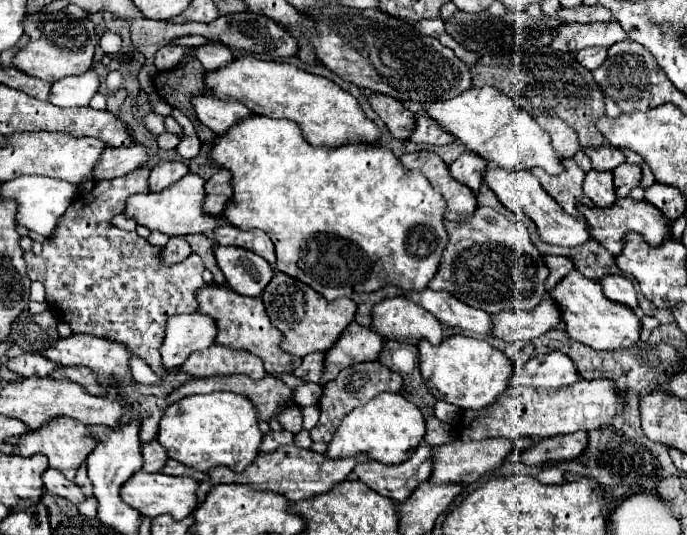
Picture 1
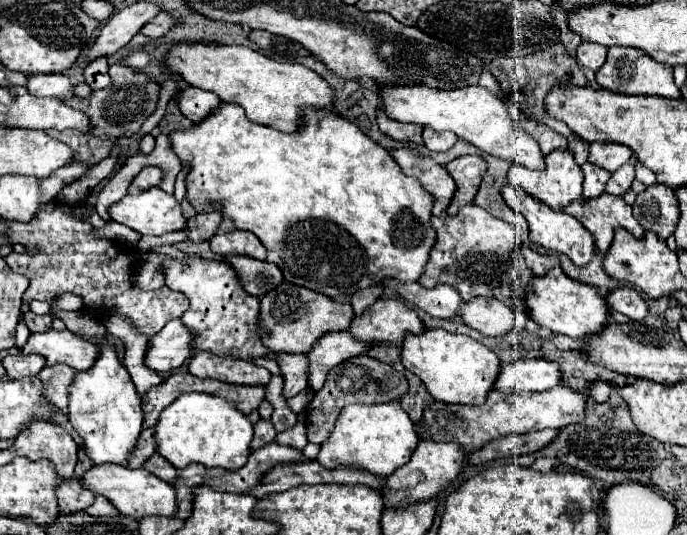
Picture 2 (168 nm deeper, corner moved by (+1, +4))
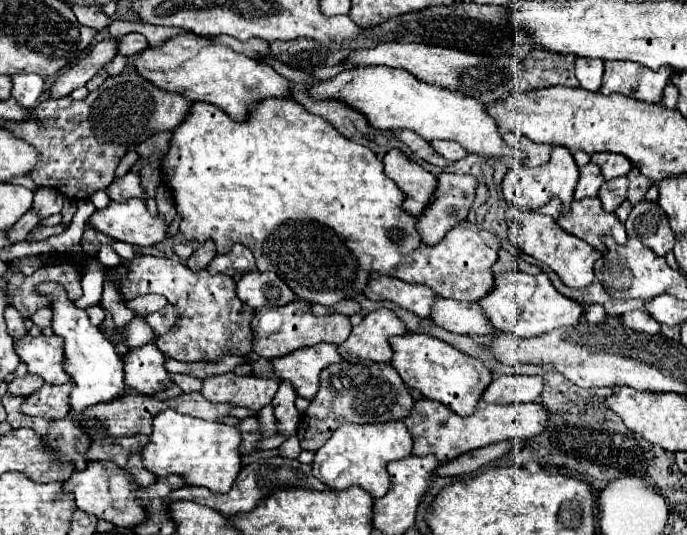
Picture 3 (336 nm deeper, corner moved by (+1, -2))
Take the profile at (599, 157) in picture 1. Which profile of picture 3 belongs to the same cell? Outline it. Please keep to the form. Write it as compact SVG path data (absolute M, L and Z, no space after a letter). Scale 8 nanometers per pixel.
M595 153L591 155L591 161L601 167L601 173L607 181L627 175L633 167L633 163L629 163L629 159L625 159L625 155L619 153Z

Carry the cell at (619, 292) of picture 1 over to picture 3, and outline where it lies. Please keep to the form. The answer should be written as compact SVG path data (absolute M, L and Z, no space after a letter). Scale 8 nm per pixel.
M629 311L621 315L621 323L633 331L643 331L643 333L657 333L659 323L647 315L647 311Z

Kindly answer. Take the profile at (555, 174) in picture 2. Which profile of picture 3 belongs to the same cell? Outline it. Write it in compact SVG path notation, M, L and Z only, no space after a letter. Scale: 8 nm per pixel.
M553 147L549 163L541 167L525 167L523 163L513 163L501 187L503 187L503 195L509 205L517 205L523 209L537 209L549 203L553 197L559 197L563 207L571 207L577 179L579 179L579 169L573 159L573 153L567 147Z

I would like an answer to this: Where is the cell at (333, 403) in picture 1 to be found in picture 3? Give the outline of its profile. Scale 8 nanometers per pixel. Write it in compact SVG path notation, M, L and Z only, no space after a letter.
M341 361L321 373L321 389L299 419L297 435L305 451L317 451L343 423L383 423L409 415L413 399L399 373L389 363L349 363Z

